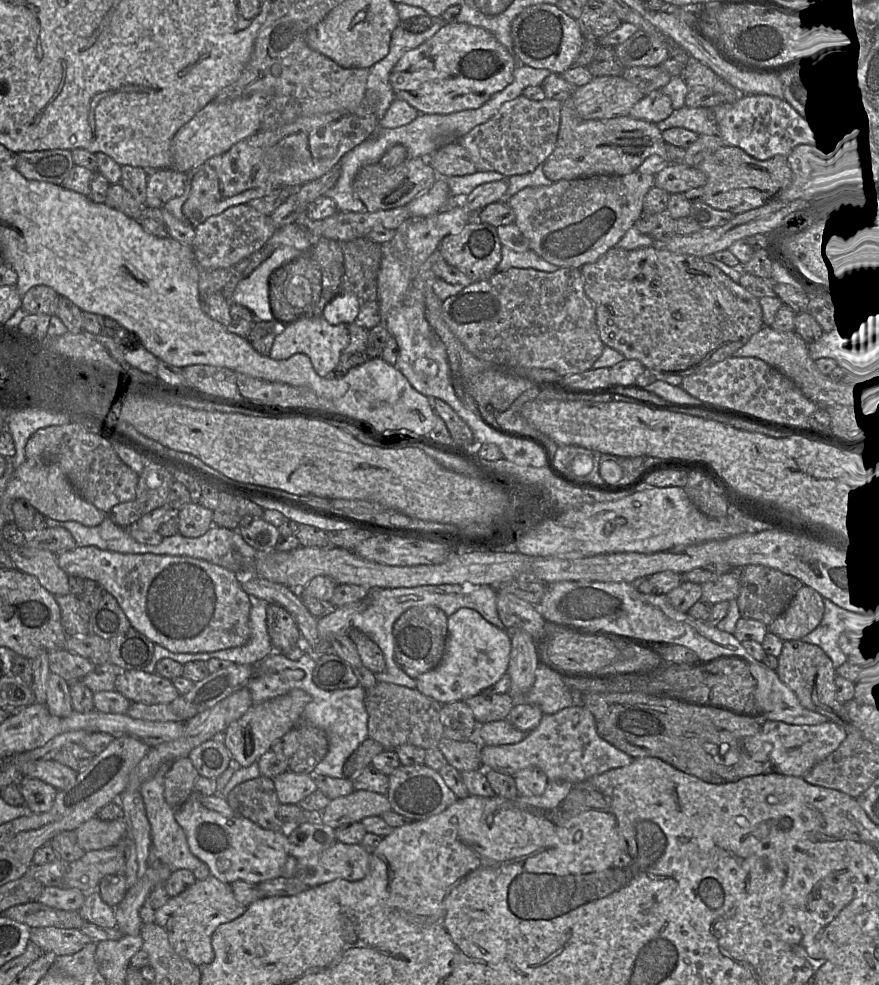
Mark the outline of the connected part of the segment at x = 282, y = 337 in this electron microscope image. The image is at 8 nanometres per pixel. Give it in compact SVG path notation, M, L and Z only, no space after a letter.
M323 316L315 318L301 318L290 324L284 324L278 330L269 357L274 360L285 360L297 353L307 355L315 372L320 377L334 374L343 350L349 344L347 324L331 325Z

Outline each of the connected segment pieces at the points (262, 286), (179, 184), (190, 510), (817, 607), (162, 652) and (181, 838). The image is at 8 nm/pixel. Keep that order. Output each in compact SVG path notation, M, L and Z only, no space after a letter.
M291 246L277 248L268 259L238 283L231 296L231 302L248 308L258 320L273 321L269 301L269 278L274 279L279 267L302 254L302 251Z
M173 168L149 171L143 207L163 208L169 200L183 195L186 181L187 173Z
M190 502L174 512L178 516L179 532L186 537L201 536L214 525L214 511L200 503Z
M803 585L786 610L769 626L783 641L801 640L821 623L824 598L813 588Z
M250 596L250 630L251 636L248 642L242 646L201 653L174 653L161 645L155 644L154 655L151 662L144 668L147 673L156 672L157 663L163 658L171 658L183 665L190 661L208 661L212 658L228 660L236 664L256 665L260 660L274 652L267 629L268 602Z
M171 763L163 764L155 776L143 783L140 791L143 796L147 818L151 825L155 855L170 868L171 872L180 869L188 869L193 872L201 866L202 861L191 852L186 834L175 819L175 809L167 803L164 797L164 780L170 765Z

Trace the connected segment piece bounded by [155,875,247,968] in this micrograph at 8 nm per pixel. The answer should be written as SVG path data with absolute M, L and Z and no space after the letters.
M210 875L205 880L197 880L178 896L171 897L157 910L155 923L166 931L170 945L180 957L201 968L213 961L211 939L217 927L240 917L246 909L236 900L231 884Z

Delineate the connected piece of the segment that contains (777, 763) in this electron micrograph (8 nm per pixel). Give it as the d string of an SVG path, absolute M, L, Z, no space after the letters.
M762 719L760 732L744 738L743 748L754 760L772 763L776 773L802 778L815 765L834 752L846 737L847 731L832 721L817 725L792 725L781 721Z

